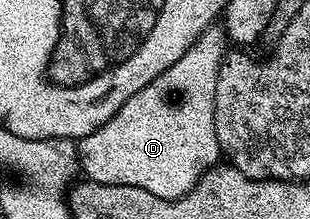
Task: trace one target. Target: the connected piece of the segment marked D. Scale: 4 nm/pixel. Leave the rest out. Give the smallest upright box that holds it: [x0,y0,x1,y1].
[76,24,228,198]

